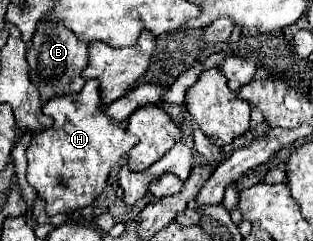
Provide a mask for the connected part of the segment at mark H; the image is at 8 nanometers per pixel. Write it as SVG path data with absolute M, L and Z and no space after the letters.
M86 81L80 93L56 95L44 103L42 111L54 119L54 125L36 133L26 149L26 181L44 197L44 211L48 215L84 209L102 193L110 169L138 143L138 139L118 127L118 123L108 119L100 109L98 81Z

